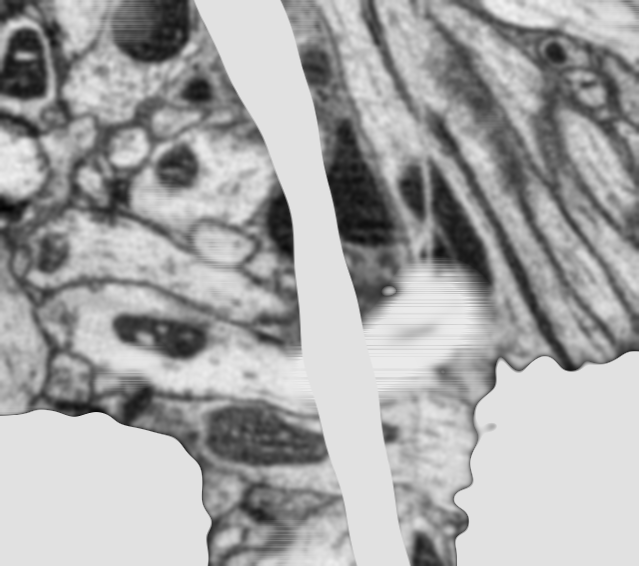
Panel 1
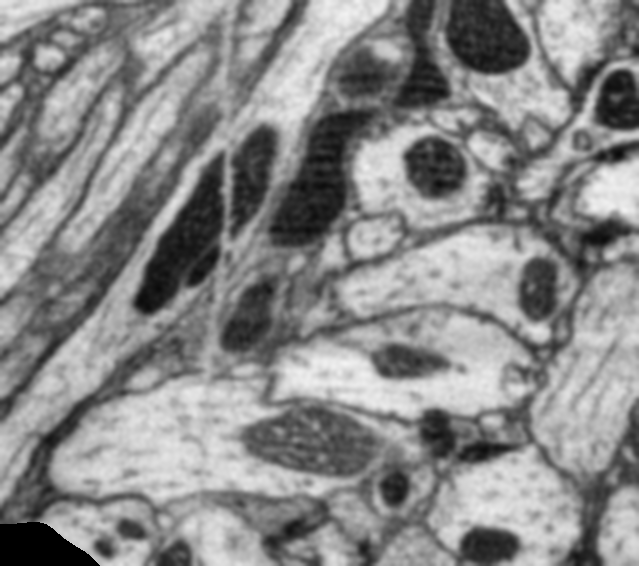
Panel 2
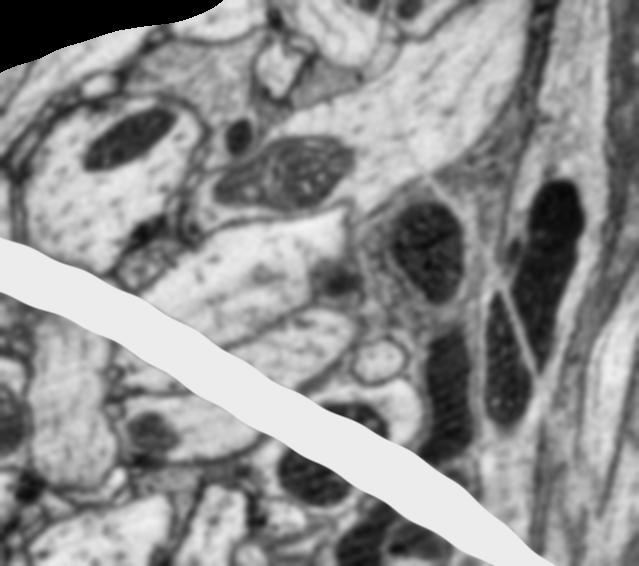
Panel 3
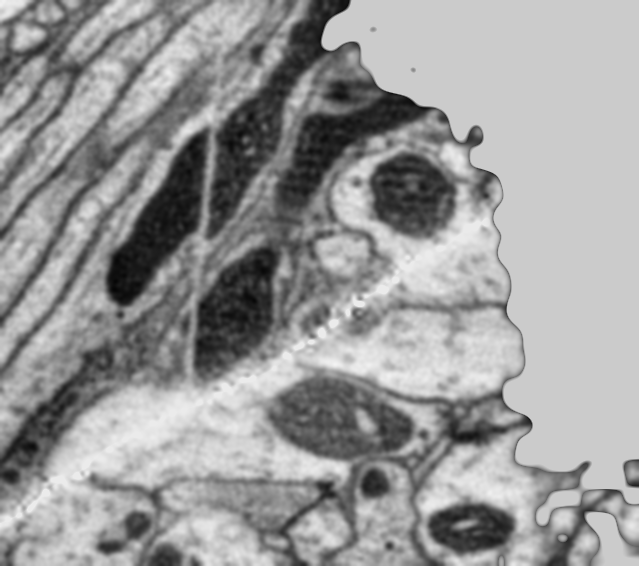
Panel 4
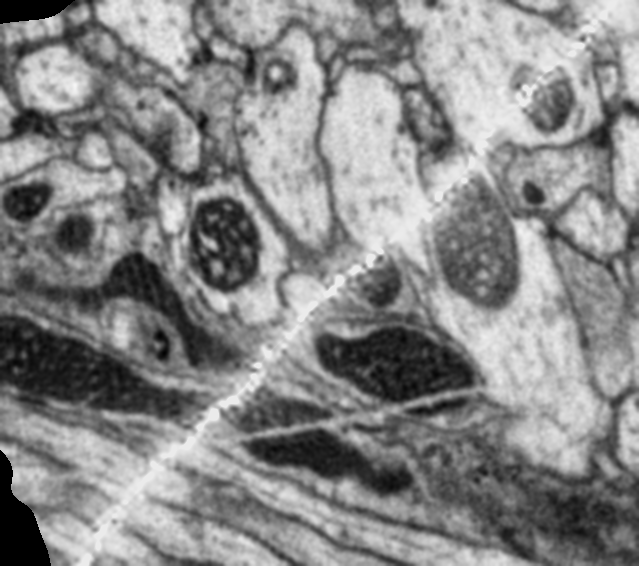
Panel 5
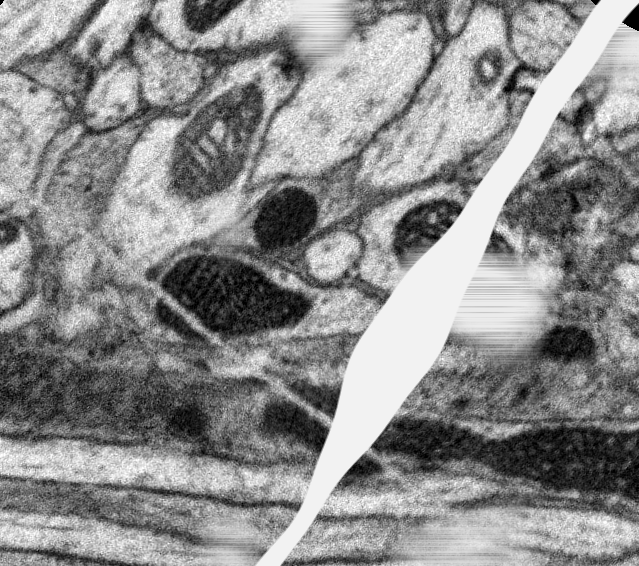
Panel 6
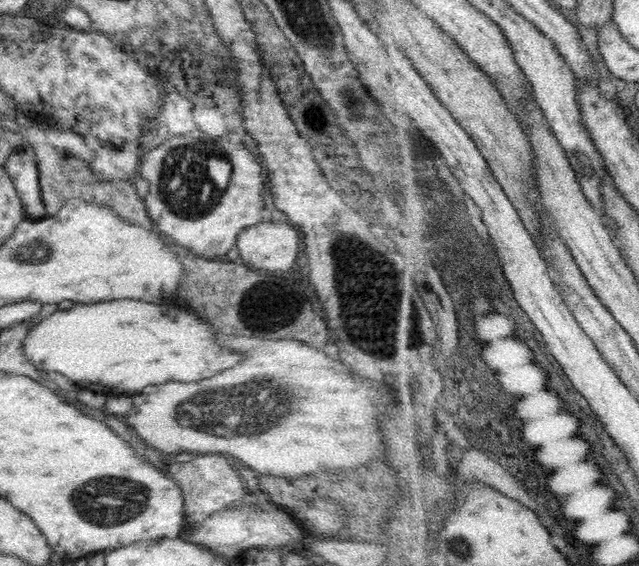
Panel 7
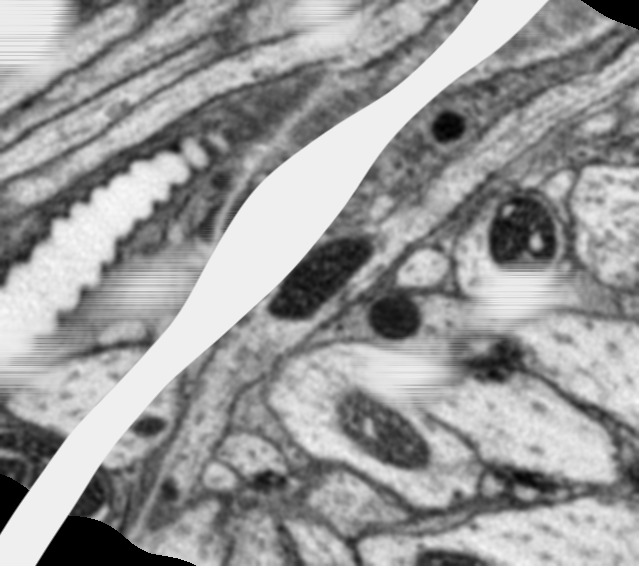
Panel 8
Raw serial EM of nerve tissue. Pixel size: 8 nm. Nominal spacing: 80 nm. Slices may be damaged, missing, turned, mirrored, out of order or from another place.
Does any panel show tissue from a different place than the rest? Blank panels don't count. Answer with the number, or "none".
none

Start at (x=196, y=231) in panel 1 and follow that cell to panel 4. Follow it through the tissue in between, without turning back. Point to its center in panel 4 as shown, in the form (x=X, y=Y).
(x=345, y=255)

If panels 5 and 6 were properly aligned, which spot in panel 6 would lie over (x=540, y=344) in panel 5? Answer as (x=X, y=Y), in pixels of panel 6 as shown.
(x=125, y=218)

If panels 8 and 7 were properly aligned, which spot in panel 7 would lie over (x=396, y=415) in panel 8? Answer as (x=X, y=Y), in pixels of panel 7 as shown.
(x=217, y=390)

